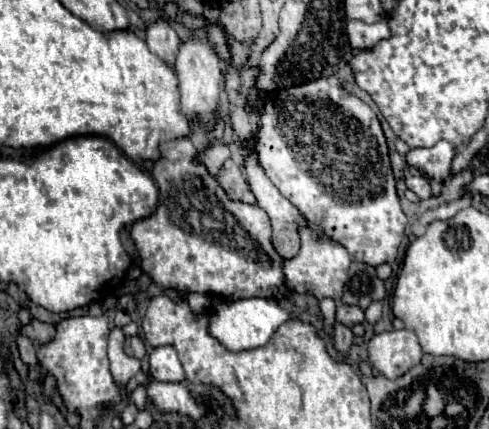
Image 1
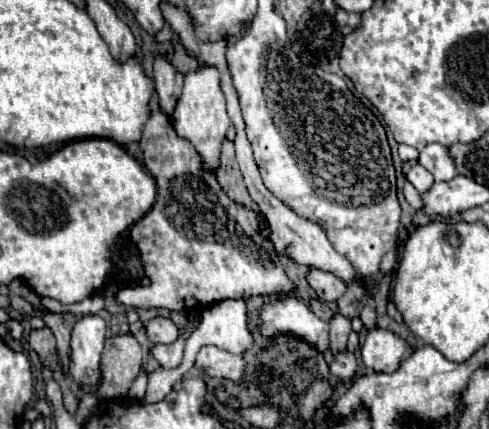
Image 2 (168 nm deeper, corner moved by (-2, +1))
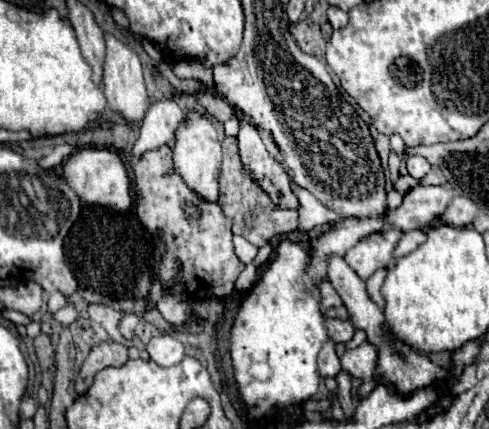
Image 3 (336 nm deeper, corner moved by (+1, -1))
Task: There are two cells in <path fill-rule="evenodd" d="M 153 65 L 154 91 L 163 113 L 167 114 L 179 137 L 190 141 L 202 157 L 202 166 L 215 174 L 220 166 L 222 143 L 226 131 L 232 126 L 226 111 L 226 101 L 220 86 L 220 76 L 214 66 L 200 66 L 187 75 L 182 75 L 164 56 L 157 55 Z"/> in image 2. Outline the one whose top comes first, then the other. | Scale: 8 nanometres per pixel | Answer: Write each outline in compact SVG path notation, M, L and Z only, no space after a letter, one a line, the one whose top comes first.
M157 55L154 60L154 91L159 97L160 109L171 118L183 90L184 75L179 73L172 62L169 63L164 56Z
M200 66L184 75L183 90L170 119L178 136L190 141L199 157L202 157L202 166L215 174L220 166L220 153L222 143L226 140L226 131L232 124L227 116L219 72L214 66Z

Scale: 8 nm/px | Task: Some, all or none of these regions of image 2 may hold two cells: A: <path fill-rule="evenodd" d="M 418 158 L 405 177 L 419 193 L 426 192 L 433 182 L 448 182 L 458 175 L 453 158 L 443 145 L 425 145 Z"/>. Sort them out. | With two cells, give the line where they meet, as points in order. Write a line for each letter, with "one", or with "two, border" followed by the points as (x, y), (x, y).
A: two, border (417, 162), (430, 173), (434, 181)

